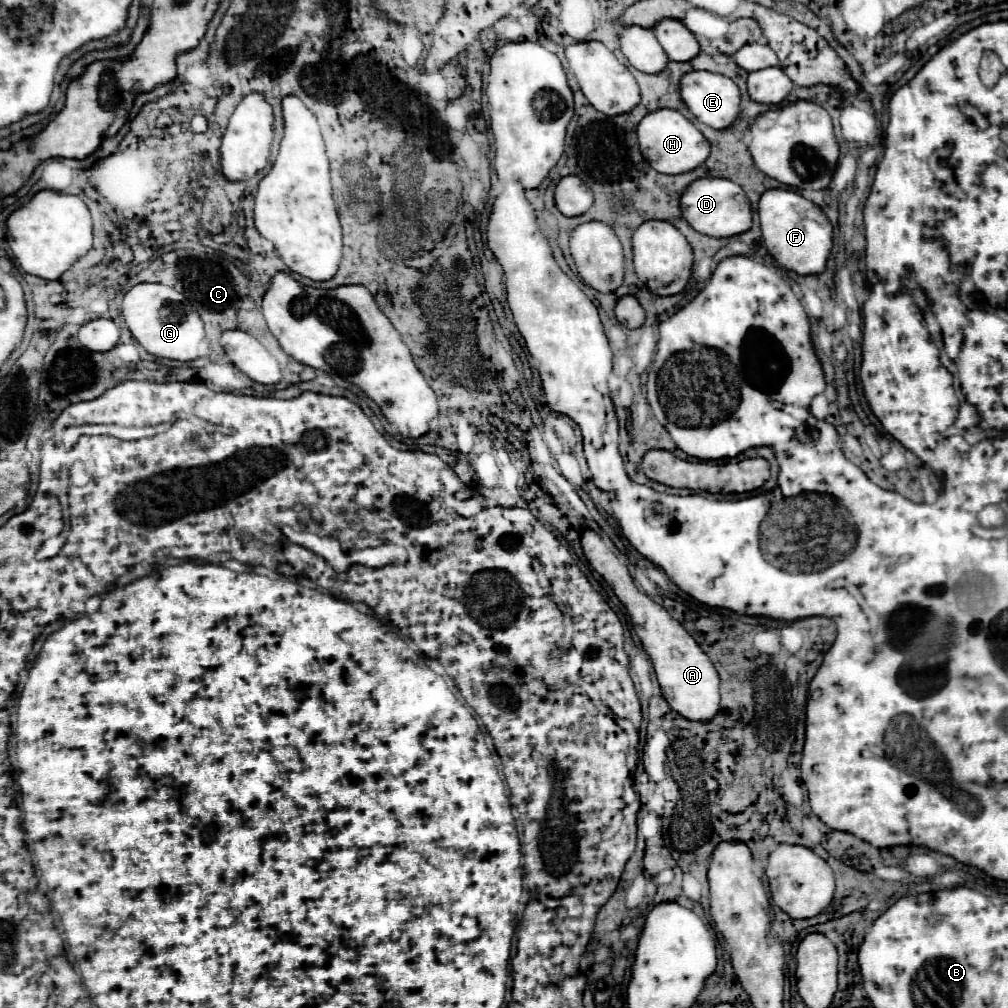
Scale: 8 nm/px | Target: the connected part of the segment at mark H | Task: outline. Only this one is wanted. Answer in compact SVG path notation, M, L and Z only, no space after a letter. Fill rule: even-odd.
M659 109L645 115L637 127L637 135L643 157L659 173L669 173L669 175L687 173L699 167L709 157L709 143L703 137L703 133L675 109Z

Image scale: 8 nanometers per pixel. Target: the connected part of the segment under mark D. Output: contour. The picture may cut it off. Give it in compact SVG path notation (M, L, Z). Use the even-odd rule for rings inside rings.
M707 177L707 179L693 181L681 195L681 209L683 209L683 217L687 219L687 223L695 231L705 233L709 237L741 235L741 233L749 231L751 223L753 223L751 201L745 195L745 191L731 179Z

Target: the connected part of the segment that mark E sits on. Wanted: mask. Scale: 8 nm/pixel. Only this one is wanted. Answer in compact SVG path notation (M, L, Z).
M691 71L681 79L681 97L687 103L689 111L705 125L713 127L713 129L727 129L737 113L739 113L739 105L741 105L741 93L739 87L725 75L719 73L709 73L709 71Z

